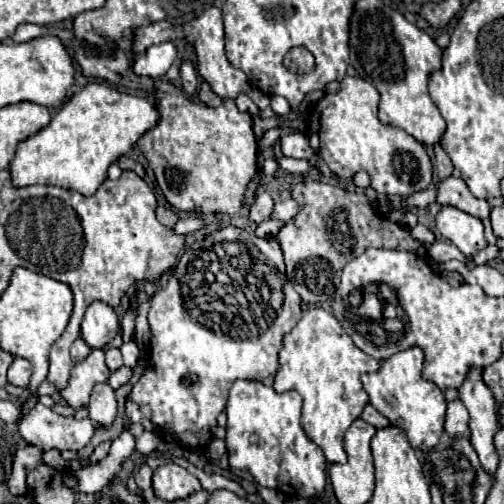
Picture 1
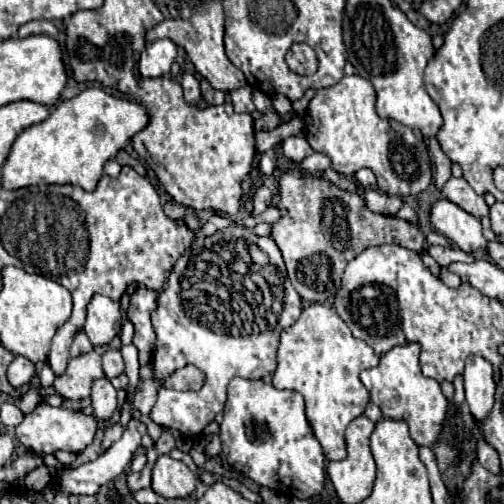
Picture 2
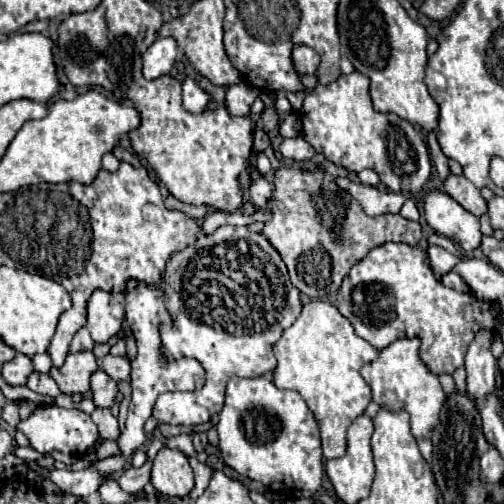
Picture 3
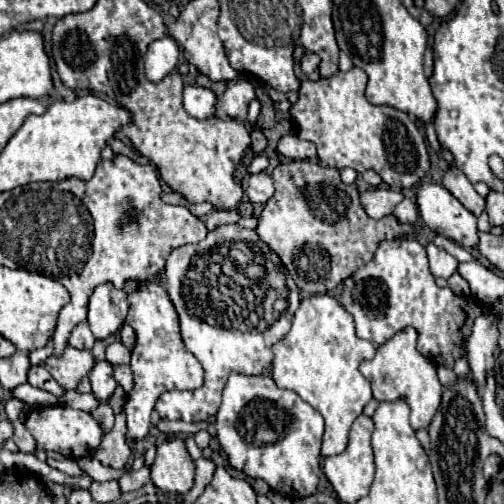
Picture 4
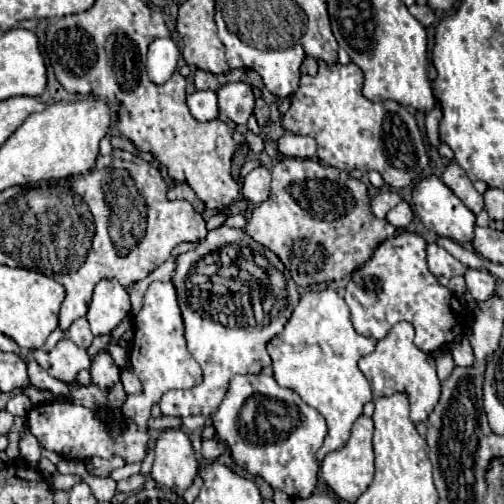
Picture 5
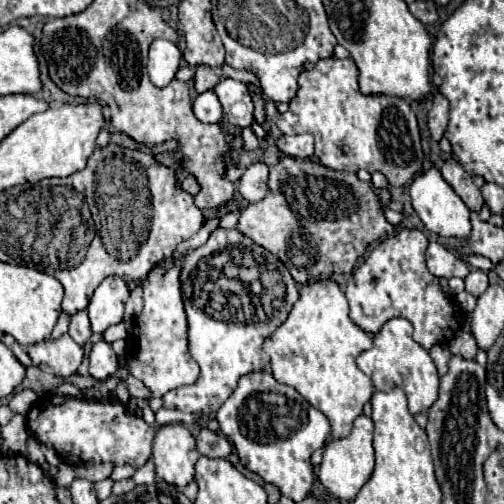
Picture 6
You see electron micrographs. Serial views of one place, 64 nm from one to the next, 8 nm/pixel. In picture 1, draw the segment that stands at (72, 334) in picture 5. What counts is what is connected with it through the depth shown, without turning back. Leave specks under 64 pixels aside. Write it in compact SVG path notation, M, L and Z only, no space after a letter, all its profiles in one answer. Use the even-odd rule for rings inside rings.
M76 338L74 344L72 344L72 350L70 350L70 356L74 362L82 362L88 354L90 354L92 348L88 348L88 344L82 340L82 338Z

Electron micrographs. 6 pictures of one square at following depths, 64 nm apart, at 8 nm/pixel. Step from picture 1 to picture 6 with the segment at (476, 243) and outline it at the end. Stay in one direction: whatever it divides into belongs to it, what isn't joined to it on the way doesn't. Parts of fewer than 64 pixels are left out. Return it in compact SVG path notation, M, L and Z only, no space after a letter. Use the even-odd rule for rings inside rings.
M428 168L422 174L418 174L414 178L414 182L410 184L410 198L412 198L412 206L416 210L416 214L420 216L420 220L424 222L424 226L438 234L438 236L456 236L456 238L466 238L470 232L470 210L466 208L466 204L462 202L462 198L454 192L454 188L442 178L438 168Z

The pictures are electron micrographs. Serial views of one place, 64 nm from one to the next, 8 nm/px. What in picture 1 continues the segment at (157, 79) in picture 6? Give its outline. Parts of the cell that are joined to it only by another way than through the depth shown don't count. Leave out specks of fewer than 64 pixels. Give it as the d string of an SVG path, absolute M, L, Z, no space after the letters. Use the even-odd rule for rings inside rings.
M162 42L150 46L146 52L136 56L134 72L138 76L150 76L150 78L162 78L172 62L176 60L176 46L172 42Z

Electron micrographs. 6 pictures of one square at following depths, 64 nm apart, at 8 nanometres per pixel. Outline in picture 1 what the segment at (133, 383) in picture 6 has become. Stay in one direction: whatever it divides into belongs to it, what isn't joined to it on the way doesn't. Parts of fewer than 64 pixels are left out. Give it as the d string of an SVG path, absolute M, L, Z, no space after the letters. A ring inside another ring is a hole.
M108 348L106 350L106 364L108 364L108 370L114 372L122 366L122 354L118 348Z

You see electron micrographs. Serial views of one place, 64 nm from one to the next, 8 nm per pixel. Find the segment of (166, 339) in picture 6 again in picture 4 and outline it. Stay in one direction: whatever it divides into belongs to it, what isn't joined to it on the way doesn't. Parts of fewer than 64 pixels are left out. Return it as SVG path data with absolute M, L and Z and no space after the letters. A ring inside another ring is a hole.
M152 282L144 290L136 290L128 296L130 312L126 316L126 324L130 324L136 332L136 346L132 350L130 370L134 374L134 390L128 394L124 404L124 414L128 422L128 442L142 440L150 432L150 414L154 410L160 394L168 390L196 390L202 386L204 370L194 354L184 348L180 338L180 320L176 316L176 308L170 302L166 288Z

